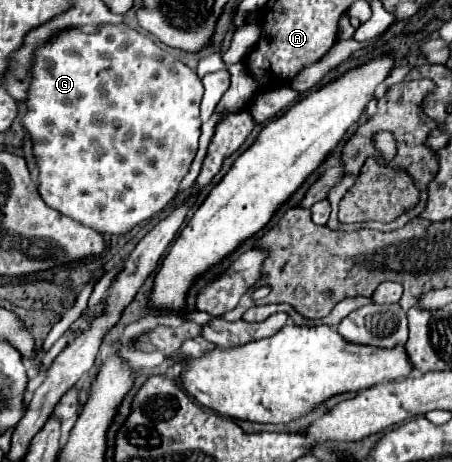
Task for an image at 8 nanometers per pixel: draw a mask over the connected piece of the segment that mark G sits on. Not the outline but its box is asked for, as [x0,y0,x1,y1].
[23,23,203,235]

